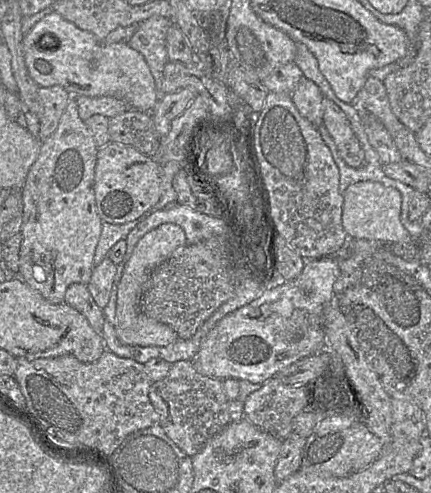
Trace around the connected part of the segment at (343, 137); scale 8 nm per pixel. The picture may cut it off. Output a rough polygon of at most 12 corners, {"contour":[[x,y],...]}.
{"contour":[[323,96],[323,124],[344,162],[359,168],[364,151],[344,112]]}

